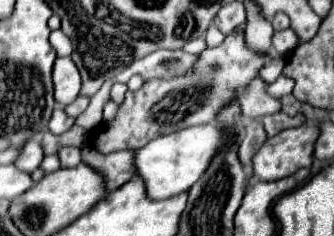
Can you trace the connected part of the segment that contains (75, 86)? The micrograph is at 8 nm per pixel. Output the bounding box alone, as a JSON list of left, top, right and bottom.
[54,58,80,106]

